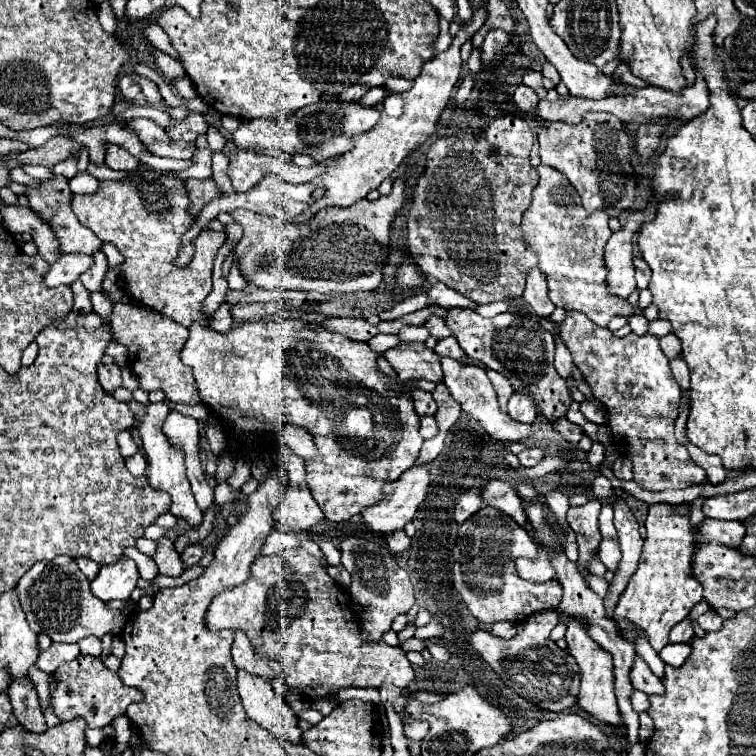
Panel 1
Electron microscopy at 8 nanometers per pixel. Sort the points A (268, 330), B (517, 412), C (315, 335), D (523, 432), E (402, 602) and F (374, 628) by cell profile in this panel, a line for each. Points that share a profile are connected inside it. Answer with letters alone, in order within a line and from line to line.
A C
B
D
E F

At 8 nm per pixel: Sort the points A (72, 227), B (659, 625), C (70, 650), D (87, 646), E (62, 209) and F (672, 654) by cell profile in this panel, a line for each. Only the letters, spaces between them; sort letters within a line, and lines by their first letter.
A E
B
C
D
F

